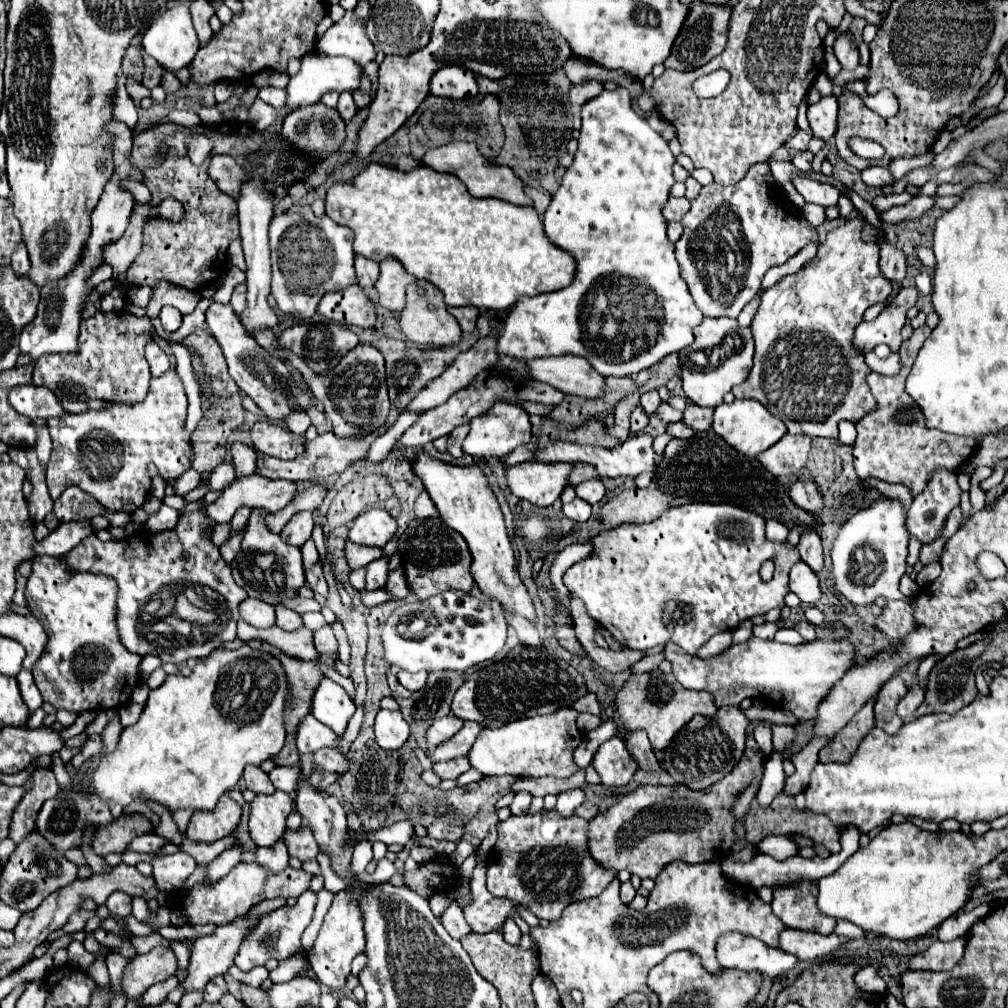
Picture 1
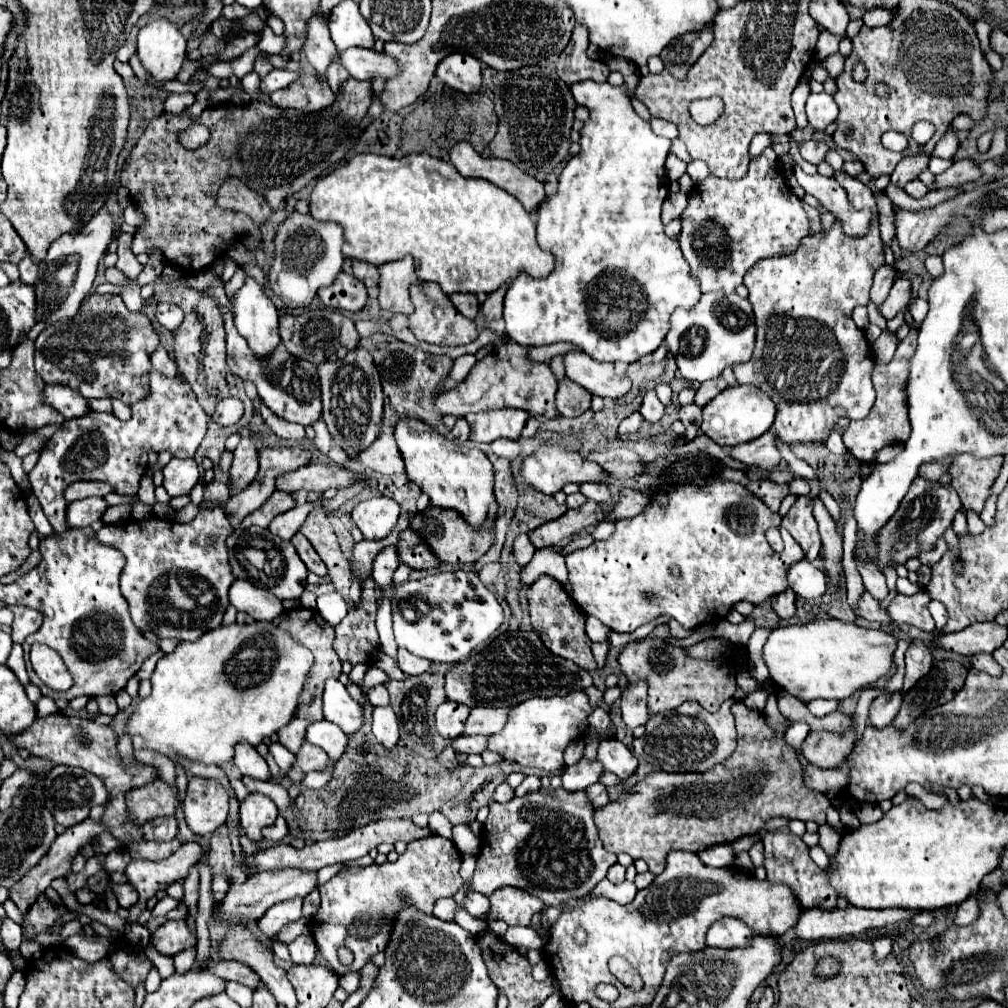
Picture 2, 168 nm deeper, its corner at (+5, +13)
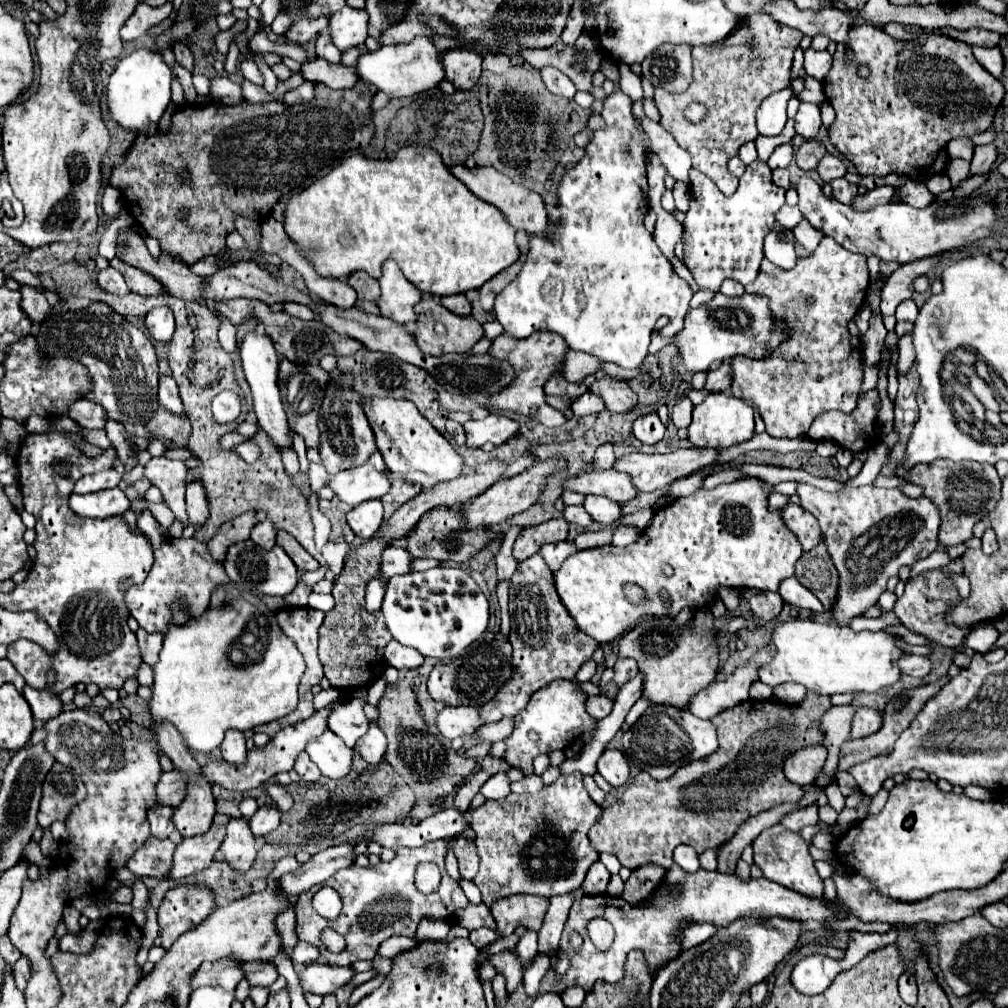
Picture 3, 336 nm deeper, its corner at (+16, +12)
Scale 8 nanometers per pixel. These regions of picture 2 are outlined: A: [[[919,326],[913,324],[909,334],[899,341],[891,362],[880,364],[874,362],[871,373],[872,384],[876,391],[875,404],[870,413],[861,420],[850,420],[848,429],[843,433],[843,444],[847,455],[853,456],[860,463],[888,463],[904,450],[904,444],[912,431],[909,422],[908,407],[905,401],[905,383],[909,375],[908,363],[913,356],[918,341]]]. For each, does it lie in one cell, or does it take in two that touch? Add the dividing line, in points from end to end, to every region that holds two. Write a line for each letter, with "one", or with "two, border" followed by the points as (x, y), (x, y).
A: two, border (903, 444), (898, 442), (888, 444), (876, 455), (874, 459), (876, 462)

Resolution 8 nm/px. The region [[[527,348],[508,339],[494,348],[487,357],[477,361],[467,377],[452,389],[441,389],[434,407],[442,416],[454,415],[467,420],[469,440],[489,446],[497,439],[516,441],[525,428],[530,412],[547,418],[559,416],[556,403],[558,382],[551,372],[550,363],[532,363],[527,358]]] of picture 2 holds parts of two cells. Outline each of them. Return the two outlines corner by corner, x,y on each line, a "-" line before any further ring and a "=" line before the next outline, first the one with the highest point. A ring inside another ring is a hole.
508,339
504,345
494,348
487,357
477,361
467,377
452,389
441,389
434,407
442,416
454,415
465,418
467,414
490,410
490,408
515,408
543,415
559,416
556,403
558,382
551,372
550,363
532,363
527,358
527,348
=
490,408
490,410
467,414
470,427
469,440
489,446
497,439
516,441
525,428
530,412
515,408

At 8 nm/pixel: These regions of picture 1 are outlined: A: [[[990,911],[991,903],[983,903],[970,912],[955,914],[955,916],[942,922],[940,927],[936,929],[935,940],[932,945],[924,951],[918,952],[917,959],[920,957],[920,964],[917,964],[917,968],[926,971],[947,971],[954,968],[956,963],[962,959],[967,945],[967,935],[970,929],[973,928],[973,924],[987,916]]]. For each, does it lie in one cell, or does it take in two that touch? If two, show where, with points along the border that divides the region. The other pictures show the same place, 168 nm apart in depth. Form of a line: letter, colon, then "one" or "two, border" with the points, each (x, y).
A: two, border (966, 937), (959, 936), (948, 940), (935, 938)

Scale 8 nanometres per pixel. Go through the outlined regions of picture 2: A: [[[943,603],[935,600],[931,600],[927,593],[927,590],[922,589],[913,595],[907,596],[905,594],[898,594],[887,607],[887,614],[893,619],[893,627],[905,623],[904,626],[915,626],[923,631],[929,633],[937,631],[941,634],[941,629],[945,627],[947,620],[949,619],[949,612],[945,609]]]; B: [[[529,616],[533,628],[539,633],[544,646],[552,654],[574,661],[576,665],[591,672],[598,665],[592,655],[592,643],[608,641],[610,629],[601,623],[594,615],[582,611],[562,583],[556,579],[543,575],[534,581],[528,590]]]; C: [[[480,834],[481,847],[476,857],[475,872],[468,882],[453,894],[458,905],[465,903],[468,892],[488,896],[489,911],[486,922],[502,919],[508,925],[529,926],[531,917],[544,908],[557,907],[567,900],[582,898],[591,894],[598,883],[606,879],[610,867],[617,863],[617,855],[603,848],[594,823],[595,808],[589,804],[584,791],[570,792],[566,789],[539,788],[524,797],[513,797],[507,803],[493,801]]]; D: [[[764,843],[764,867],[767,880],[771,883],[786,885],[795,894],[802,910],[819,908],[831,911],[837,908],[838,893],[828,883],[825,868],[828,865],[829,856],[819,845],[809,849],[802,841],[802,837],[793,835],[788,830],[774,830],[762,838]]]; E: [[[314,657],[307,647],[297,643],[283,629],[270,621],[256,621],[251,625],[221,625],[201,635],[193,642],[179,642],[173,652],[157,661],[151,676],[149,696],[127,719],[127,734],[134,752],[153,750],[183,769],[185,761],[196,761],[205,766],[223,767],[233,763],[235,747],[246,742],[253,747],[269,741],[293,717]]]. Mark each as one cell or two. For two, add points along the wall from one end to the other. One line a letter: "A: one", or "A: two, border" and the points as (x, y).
A: two, border (932, 600), (928, 603), (927, 607), (935, 624), (935, 630)
B: two, border (586, 614), (584, 617), (584, 628), (586, 636), (592, 642)
C: two, border (488, 896), (503, 886), (516, 886), (533, 894), (545, 907)
D: two, border (810, 849), (810, 858), (824, 870)
E: one

